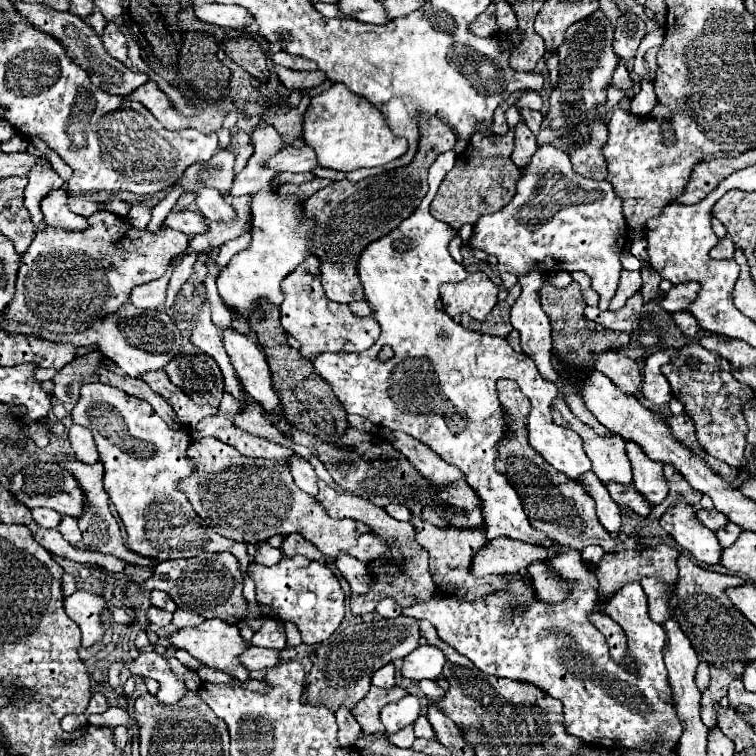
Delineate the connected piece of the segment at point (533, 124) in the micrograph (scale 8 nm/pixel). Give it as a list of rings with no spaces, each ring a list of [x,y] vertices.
[[[521,108],[521,110],[519,110],[519,114],[521,114],[521,120],[529,126],[529,130],[531,130],[533,134],[539,134],[543,114],[541,114],[541,112],[537,112],[537,110],[531,110],[531,108]]]

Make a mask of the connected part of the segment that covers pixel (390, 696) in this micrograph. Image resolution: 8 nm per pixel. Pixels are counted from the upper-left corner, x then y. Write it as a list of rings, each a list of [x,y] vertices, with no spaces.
[[[371,686],[369,694],[355,706],[353,710],[353,716],[355,720],[361,724],[361,730],[365,734],[385,734],[385,728],[379,720],[379,712],[385,704],[389,702],[399,702],[403,696],[407,694],[407,690],[403,688],[389,688],[389,690],[381,690],[381,688],[375,688]]]

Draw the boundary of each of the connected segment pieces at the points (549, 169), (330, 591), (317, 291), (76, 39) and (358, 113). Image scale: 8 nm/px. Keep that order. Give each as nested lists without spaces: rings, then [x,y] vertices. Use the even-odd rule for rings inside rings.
[[[544,144],[538,147],[529,164],[522,170],[521,179],[516,185],[516,194],[509,206],[501,208],[495,214],[481,216],[475,226],[473,234],[465,242],[471,250],[483,250],[487,254],[497,256],[499,272],[511,272],[515,276],[523,276],[533,272],[537,266],[543,266],[545,272],[575,272],[581,270],[591,278],[593,290],[599,294],[599,308],[607,310],[609,302],[617,290],[621,273],[621,252],[625,249],[627,225],[619,198],[613,196],[613,188],[607,180],[591,180],[579,176],[571,168],[571,160],[567,152]]]
[[[283,556],[275,566],[251,562],[247,574],[255,582],[257,602],[269,606],[281,622],[293,622],[305,644],[321,644],[339,628],[345,616],[345,594],[327,564],[317,560],[309,562],[305,556]]]
[[[307,256],[281,284],[285,300],[281,308],[281,324],[287,334],[297,338],[303,348],[299,350],[307,360],[313,360],[321,352],[361,352],[367,350],[379,338],[377,322],[369,318],[359,318],[351,314],[347,304],[331,302],[321,286],[319,274],[321,260],[317,256]]]
[[[17,2],[15,4],[17,12],[21,12],[21,16],[25,16],[25,20],[29,20],[29,24],[49,36],[53,36],[55,40],[61,40],[67,56],[71,60],[75,60],[77,66],[81,66],[93,84],[97,84],[103,92],[109,92],[109,94],[115,94],[115,96],[129,96],[135,88],[139,88],[141,84],[145,84],[149,78],[141,72],[131,72],[125,64],[117,62],[115,58],[111,58],[105,48],[103,48],[103,42],[101,38],[93,32],[93,28],[89,28],[85,24],[85,20],[81,20],[79,16],[71,14],[71,12],[59,12],[59,10],[53,10],[45,4],[25,4],[25,2]]]
[[[333,84],[329,90],[323,90],[321,94],[311,98],[305,118],[303,118],[303,140],[307,146],[311,146],[315,150],[319,166],[339,170],[345,174],[353,172],[357,168],[383,166],[391,160],[397,160],[399,156],[403,156],[407,152],[407,140],[397,138],[385,124],[383,114],[373,104],[369,104],[369,100],[365,100],[363,96],[357,96],[349,88],[345,88],[345,84]]]

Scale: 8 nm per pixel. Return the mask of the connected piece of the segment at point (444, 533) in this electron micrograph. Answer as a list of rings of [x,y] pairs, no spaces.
[[[411,514],[411,524],[415,528],[415,540],[421,548],[425,548],[429,552],[429,570],[433,576],[433,582],[437,586],[437,590],[447,596],[447,598],[461,598],[461,600],[481,600],[485,596],[489,596],[495,590],[505,588],[505,578],[503,576],[487,576],[487,578],[475,578],[469,572],[471,560],[475,556],[475,552],[479,552],[487,540],[483,532],[477,530],[467,530],[467,528],[455,528],[455,526],[433,526],[425,520],[421,520],[419,516]]]

